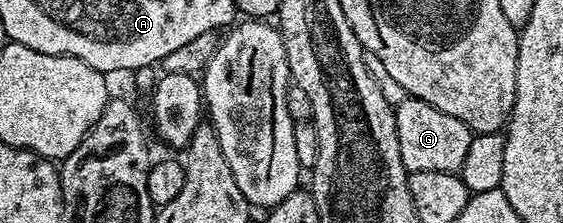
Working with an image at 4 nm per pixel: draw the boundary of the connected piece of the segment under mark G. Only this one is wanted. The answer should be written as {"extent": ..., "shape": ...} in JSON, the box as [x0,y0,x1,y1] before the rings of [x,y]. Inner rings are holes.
{"extent":[394,97,472,173],"shape":[[[408,97],[394,107],[396,117],[396,137],[400,141],[400,161],[404,161],[407,172],[448,171],[458,173],[468,154],[472,132],[464,121],[440,113],[424,101]]]}

